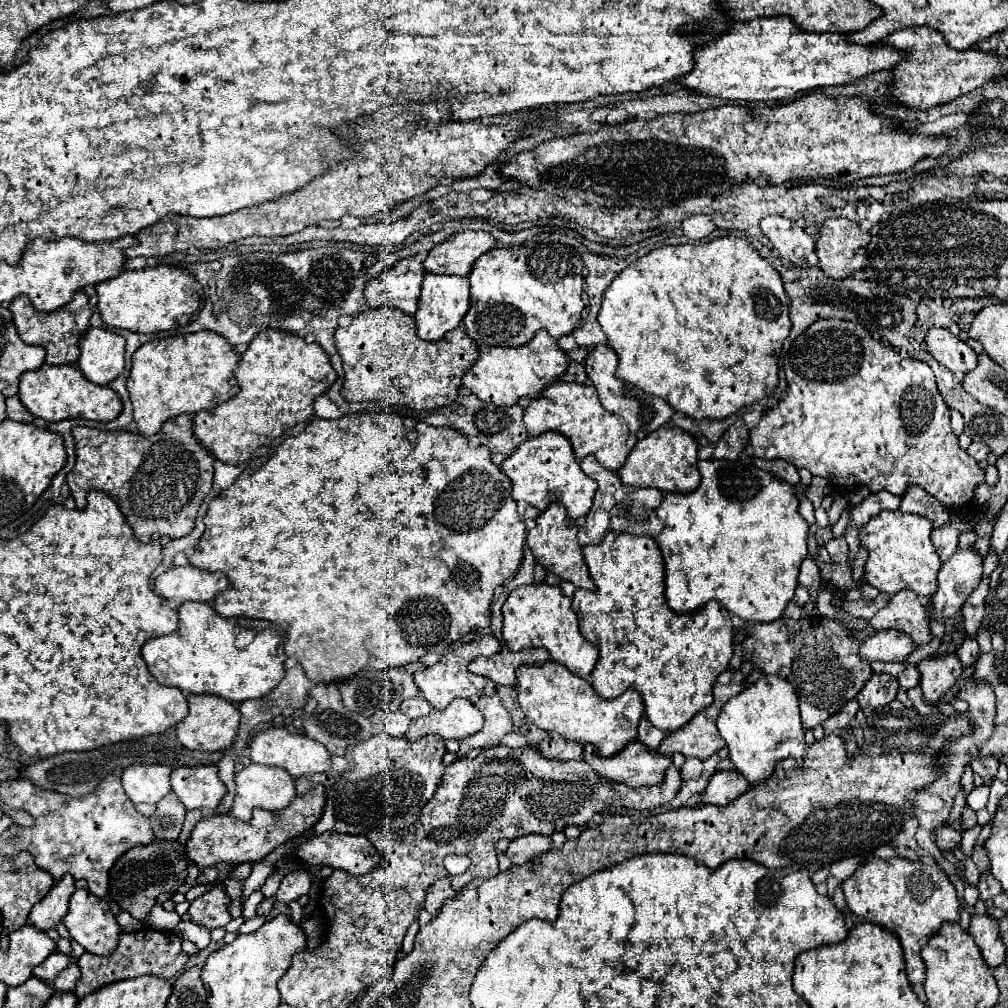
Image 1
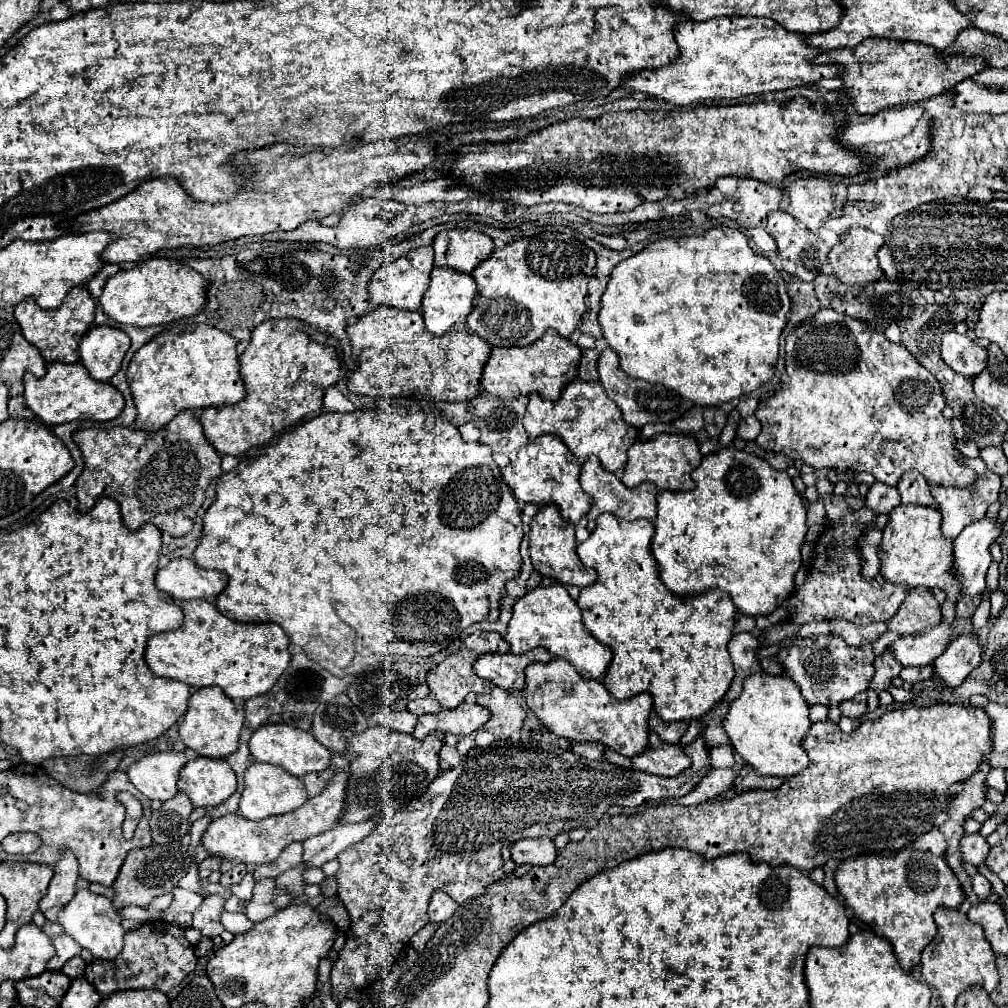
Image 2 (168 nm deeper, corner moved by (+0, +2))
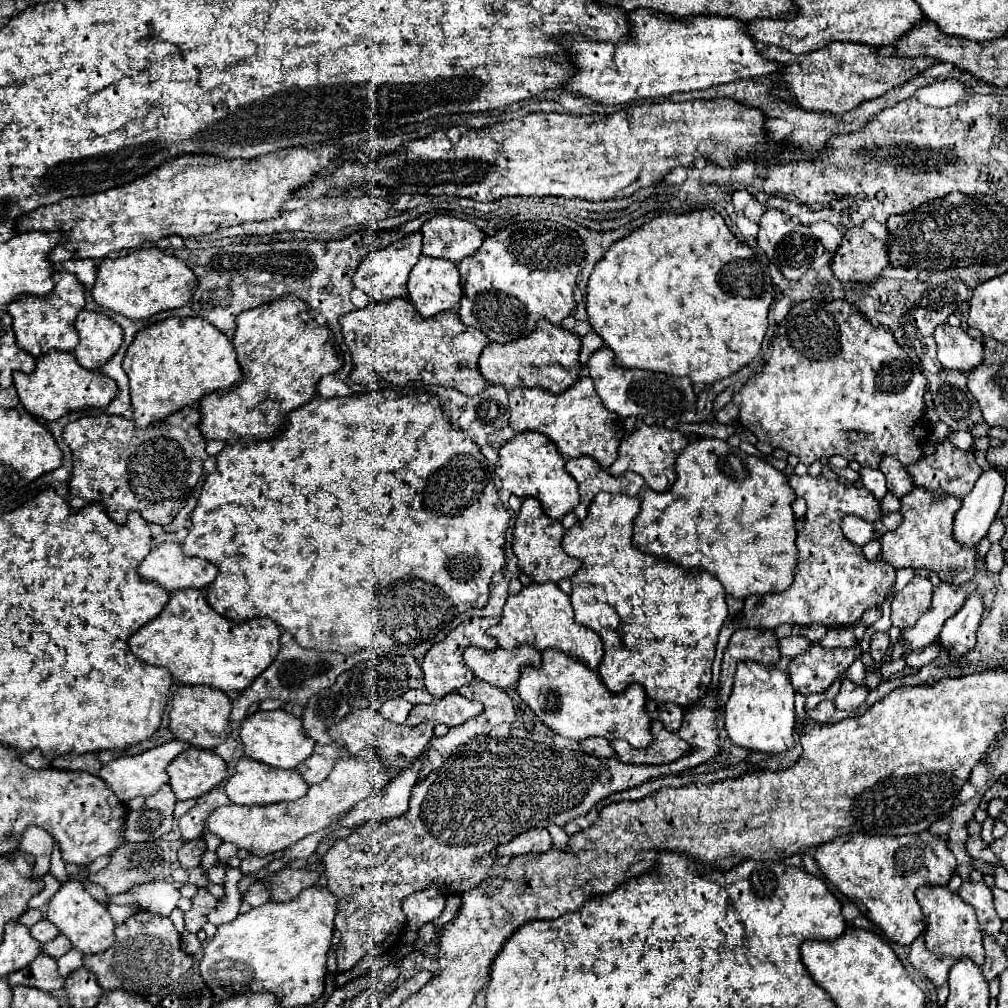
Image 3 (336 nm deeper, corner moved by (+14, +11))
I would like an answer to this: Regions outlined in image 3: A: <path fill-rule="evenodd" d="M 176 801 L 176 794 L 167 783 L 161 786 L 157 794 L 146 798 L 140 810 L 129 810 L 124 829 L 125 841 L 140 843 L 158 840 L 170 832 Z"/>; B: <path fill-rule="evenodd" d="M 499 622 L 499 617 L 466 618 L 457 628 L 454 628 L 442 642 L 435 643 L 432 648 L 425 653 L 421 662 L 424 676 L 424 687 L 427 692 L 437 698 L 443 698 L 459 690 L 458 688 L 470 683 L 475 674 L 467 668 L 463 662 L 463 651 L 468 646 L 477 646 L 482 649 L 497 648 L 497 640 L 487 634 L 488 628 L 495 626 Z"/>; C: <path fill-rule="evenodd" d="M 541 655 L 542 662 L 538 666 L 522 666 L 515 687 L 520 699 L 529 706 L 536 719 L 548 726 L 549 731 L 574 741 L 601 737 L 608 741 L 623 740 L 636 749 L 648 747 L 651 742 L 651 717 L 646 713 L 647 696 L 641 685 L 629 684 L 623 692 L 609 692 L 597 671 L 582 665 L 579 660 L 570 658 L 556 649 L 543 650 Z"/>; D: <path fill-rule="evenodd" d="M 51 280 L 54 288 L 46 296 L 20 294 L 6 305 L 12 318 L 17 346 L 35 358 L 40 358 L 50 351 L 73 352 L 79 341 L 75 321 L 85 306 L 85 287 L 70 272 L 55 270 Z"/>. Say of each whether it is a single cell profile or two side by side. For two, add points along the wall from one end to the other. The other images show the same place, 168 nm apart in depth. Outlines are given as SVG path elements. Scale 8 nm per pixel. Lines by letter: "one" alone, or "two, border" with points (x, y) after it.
A: one
B: one
C: one
D: one

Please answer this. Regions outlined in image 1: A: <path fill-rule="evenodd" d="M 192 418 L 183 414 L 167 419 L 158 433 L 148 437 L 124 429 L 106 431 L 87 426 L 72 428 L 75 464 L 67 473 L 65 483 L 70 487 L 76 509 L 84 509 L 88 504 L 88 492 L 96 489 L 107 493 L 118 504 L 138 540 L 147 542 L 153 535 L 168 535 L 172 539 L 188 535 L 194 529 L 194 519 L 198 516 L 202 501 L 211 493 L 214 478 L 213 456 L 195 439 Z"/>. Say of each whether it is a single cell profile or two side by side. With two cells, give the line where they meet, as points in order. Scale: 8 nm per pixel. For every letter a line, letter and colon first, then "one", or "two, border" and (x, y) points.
A: one

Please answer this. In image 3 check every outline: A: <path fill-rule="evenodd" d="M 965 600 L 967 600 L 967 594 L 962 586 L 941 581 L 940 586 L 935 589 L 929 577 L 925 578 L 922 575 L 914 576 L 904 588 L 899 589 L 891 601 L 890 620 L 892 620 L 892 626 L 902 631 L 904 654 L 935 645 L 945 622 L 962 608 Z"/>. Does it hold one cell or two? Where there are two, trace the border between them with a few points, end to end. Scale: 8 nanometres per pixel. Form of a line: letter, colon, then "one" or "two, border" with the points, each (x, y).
A: two, border (934, 588), (929, 606), (912, 625), (901, 630)

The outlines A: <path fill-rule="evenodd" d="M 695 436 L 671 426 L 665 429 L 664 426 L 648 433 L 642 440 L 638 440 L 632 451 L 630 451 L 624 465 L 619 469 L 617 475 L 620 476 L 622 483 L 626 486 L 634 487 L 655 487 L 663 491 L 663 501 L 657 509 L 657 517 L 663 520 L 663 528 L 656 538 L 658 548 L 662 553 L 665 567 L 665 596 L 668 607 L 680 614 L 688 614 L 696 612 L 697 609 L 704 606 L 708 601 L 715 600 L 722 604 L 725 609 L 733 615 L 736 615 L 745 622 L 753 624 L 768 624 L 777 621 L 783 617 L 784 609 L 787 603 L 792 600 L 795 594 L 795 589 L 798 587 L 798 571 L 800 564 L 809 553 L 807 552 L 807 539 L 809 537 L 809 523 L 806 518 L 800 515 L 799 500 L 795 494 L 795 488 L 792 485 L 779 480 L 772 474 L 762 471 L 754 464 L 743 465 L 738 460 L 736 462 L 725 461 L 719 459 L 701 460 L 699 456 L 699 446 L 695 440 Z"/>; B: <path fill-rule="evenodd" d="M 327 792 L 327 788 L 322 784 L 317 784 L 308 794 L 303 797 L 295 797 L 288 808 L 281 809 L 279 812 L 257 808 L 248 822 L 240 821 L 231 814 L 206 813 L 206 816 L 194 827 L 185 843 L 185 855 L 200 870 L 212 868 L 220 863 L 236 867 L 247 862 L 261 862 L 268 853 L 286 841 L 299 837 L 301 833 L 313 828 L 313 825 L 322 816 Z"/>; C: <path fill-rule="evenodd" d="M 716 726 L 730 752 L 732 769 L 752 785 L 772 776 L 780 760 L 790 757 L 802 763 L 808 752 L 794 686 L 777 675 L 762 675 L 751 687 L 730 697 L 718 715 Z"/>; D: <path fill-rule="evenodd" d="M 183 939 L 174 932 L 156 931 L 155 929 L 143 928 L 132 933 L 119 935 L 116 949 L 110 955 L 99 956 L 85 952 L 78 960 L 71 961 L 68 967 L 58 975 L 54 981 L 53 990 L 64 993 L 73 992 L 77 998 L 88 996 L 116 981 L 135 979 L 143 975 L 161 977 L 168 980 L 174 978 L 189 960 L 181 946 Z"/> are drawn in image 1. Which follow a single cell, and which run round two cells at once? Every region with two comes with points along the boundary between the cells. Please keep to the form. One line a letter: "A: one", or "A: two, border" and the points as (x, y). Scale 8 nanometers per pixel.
A: two, border (699, 458), (696, 464), (700, 475), (697, 487), (690, 492), (671, 491), (664, 495)
B: one
C: one
D: two, border (76, 961), (80, 975), (73, 992)

